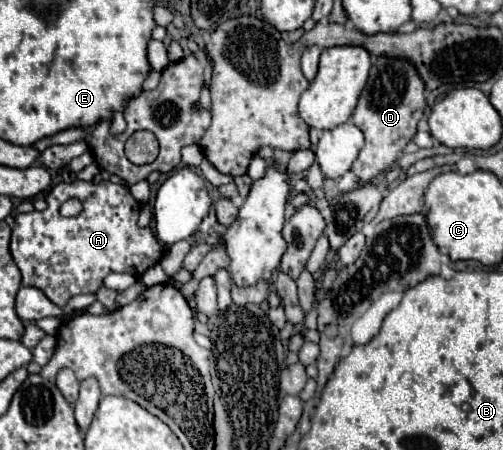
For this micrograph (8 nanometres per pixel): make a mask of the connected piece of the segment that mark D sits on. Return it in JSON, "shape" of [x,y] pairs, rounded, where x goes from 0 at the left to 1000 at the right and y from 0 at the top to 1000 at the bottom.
{"shape":[[[750,124],[742,133],[726,200],[718,204],[702,244],[702,276],[726,298],[726,324],[698,373],[718,404],[738,404],[797,347],[805,320],[825,302],[845,240],[845,182],[833,169],[825,142],[809,129]]]}

